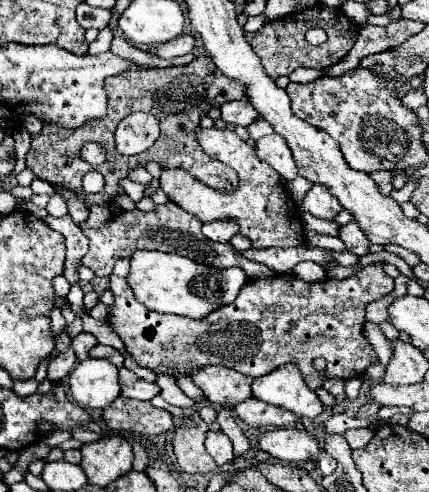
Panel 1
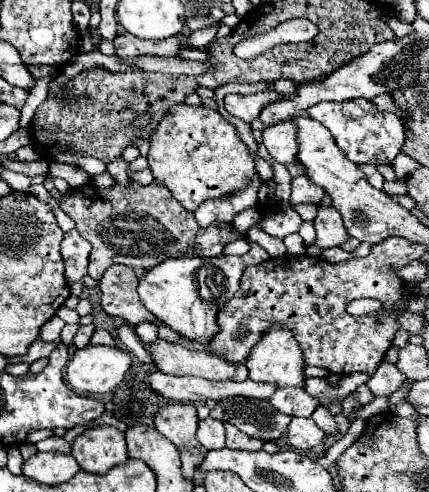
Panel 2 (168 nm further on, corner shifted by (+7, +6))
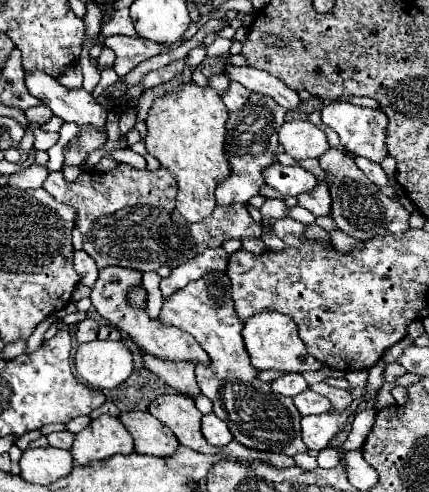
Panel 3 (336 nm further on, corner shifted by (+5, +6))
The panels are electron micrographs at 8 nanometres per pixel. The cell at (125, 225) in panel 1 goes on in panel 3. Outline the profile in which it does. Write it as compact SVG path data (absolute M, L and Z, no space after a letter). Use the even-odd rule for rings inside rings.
M118 164L108 174L100 174L100 172L80 174L76 178L76 182L72 182L72 184L64 180L62 172L52 172L46 178L46 182L42 184L42 188L50 196L54 196L58 202L64 202L76 210L76 226L82 228L84 250L94 258L94 262L100 270L106 266L124 266L124 268L132 268L138 272L146 272L146 270L154 272L160 266L176 268L176 266L184 264L186 260L194 258L196 254L204 252L206 248L220 248L230 238L238 238L238 240L260 238L260 234L262 234L262 226L250 218L244 204L222 206L216 212L212 212L210 218L204 218L202 224L186 222L174 208L174 200L176 200L176 192L178 192L176 180L164 168L160 168L158 172L146 172L146 170L130 168L128 164Z

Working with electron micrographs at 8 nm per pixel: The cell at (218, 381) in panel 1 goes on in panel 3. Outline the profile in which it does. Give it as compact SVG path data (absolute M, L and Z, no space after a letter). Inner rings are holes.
M108 266L108 268L100 270L100 276L90 294L90 300L92 300L94 308L100 312L100 316L110 320L118 330L126 332L150 356L158 356L158 358L166 358L166 360L174 360L174 362L192 362L194 366L210 364L210 358L206 356L206 352L186 332L166 326L160 320L150 320L146 310L136 310L126 304L126 292L130 292L130 288L138 286L142 282L140 278L142 278L142 274L138 274L136 270L130 270L130 268Z

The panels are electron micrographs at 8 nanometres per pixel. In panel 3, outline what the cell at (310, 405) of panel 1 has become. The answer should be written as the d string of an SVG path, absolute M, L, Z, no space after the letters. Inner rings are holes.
M260 312L246 320L242 330L244 344L248 348L248 354L252 358L252 364L256 370L280 370L280 372L308 372L308 370L320 370L322 364L308 354L302 338L298 336L298 328L292 318L280 314L280 312Z

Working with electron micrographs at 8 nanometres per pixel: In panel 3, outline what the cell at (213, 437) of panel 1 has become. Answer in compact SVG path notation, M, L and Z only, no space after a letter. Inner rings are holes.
M214 414L202 416L202 434L208 440L208 444L218 446L218 448L222 448L228 442L232 442L232 434L230 434L228 426Z

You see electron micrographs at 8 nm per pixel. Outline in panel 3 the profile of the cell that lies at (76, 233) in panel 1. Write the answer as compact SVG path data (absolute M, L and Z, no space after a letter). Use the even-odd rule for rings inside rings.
M74 250L74 270L78 272L80 284L84 286L92 286L98 278L98 268L84 250Z

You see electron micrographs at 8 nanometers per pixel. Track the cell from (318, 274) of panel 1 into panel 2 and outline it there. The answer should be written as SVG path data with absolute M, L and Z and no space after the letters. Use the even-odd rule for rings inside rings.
M288 234L284 238L284 244L288 248L288 254L290 256L302 256L306 250L304 250L304 240L300 234Z

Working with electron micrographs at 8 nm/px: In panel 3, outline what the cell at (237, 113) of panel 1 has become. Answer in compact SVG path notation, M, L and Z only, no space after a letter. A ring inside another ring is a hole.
M230 82L230 88L222 94L222 100L224 100L228 112L240 110L240 108L246 104L248 98L250 98L250 90L244 88L244 86L238 84L238 82Z

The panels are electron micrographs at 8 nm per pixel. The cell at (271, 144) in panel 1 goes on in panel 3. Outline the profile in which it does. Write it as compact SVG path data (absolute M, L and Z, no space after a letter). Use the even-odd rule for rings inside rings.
M288 120L278 128L278 142L284 146L284 152L296 160L320 158L330 146L326 134L308 120Z

